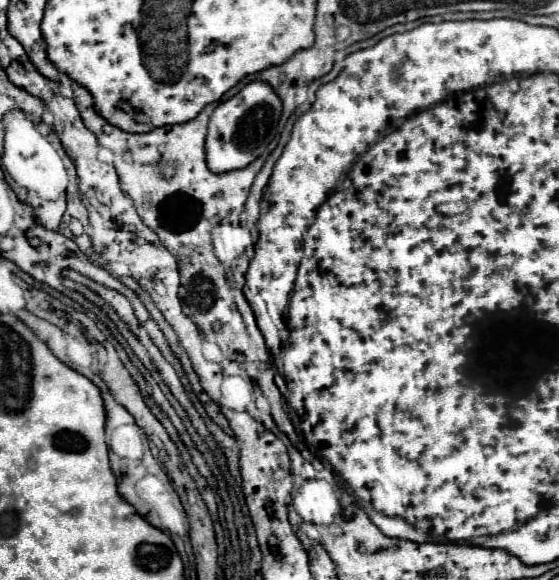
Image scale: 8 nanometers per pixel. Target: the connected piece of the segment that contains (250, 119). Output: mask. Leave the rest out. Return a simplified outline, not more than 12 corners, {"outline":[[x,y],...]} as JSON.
{"outline":[[251,82],[209,120],[207,166],[241,170],[275,138],[281,100]]}

